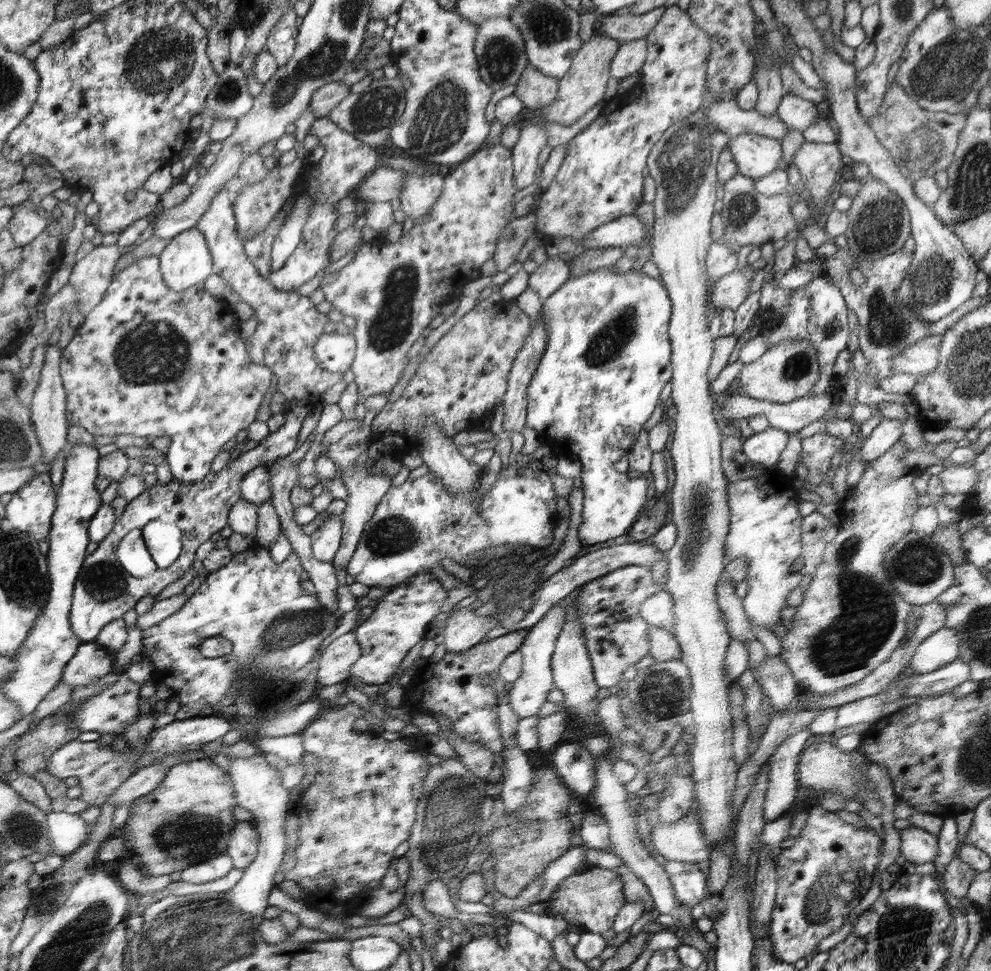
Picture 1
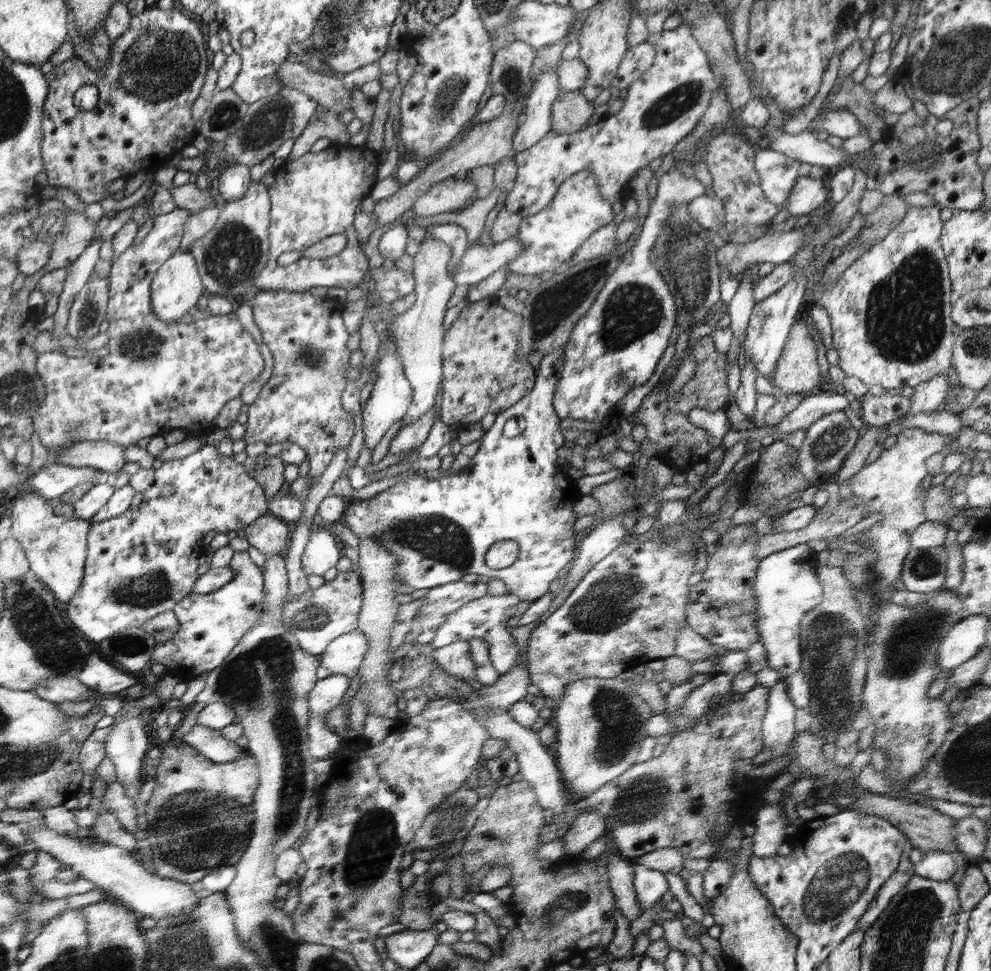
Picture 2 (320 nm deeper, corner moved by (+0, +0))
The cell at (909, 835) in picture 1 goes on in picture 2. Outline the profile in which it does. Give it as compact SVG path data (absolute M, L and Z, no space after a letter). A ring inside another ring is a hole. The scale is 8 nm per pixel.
M930 850L928 854L924 854L922 861L914 866L913 874L936 882L944 882L951 880L956 867L954 853Z

